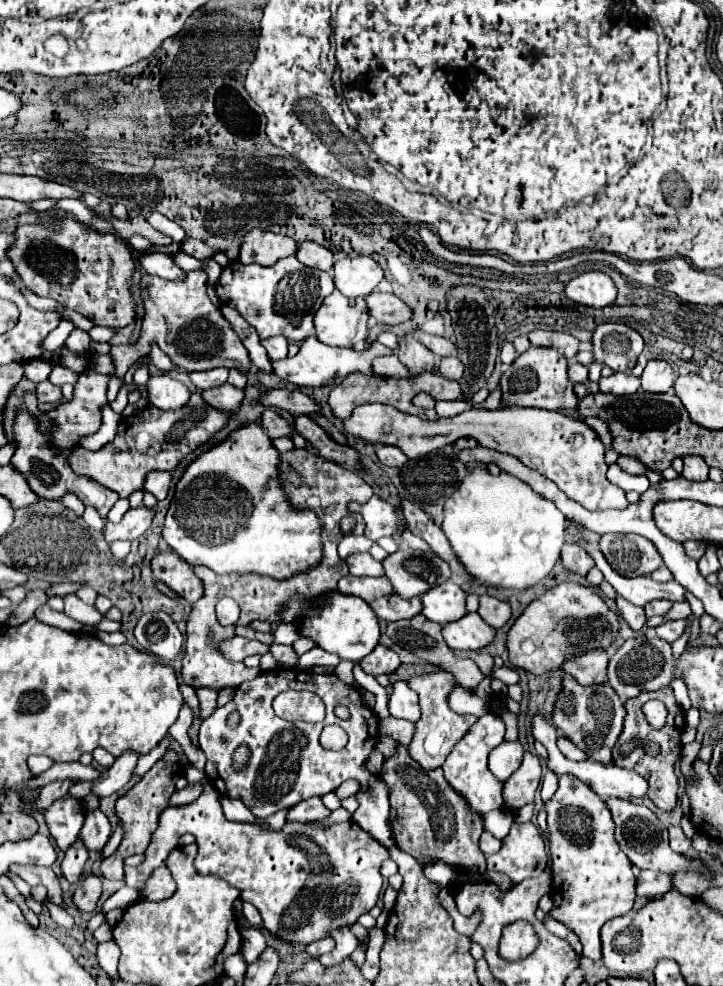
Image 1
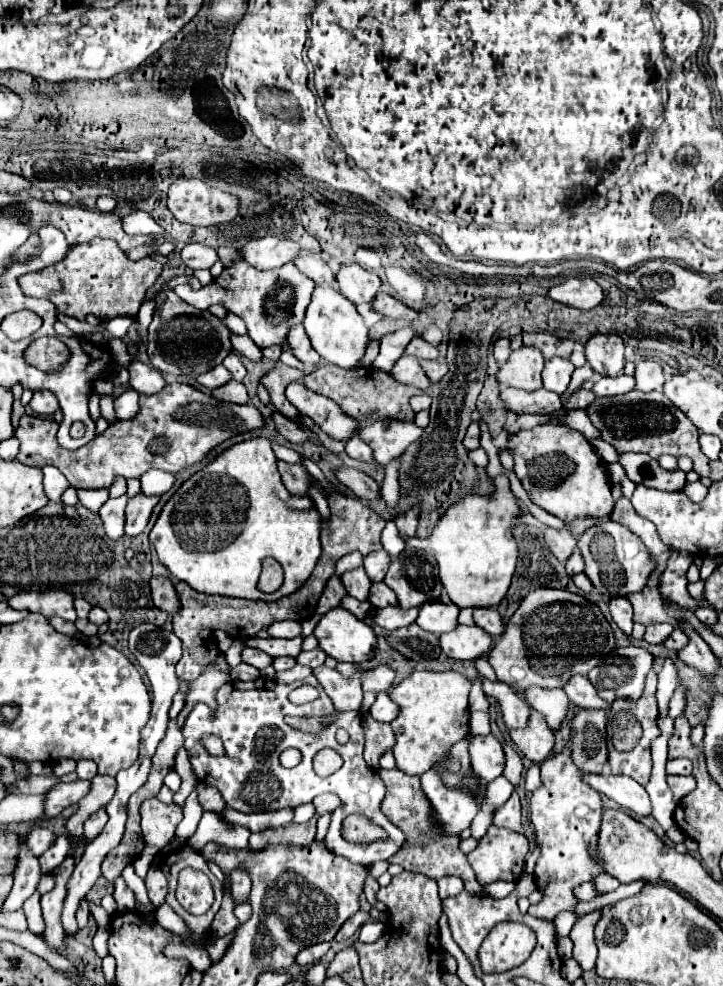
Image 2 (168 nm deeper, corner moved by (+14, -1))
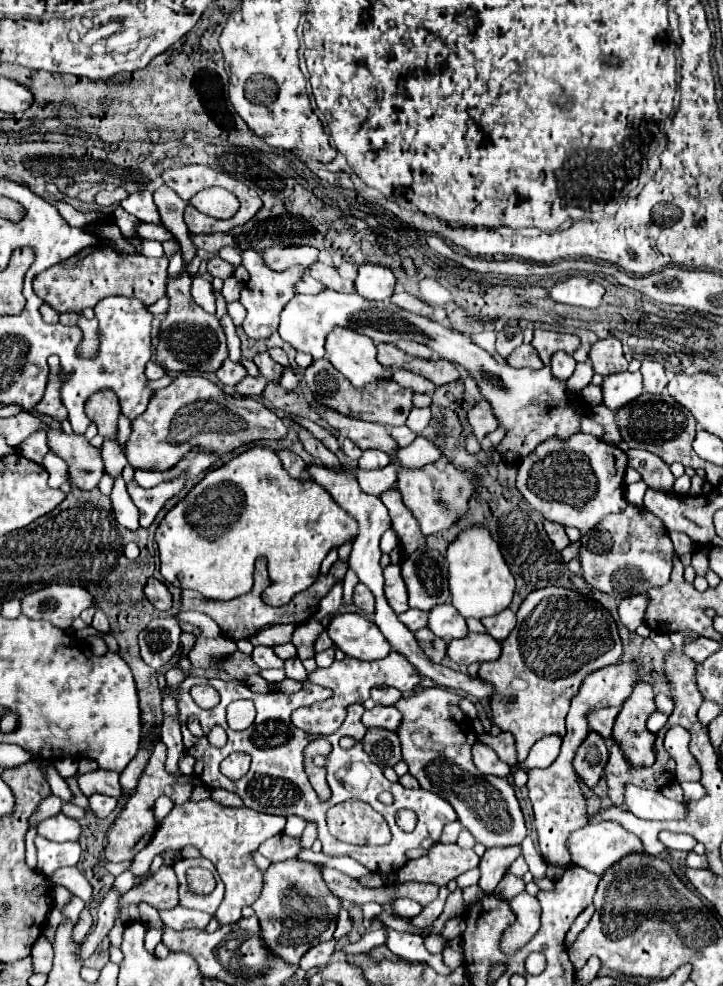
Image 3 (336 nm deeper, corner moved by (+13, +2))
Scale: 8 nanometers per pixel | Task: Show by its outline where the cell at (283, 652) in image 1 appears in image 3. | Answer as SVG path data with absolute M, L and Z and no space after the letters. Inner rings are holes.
M296 658L296 660L286 660L286 676L292 678L292 680L298 680L298 682L306 682L308 680L308 672L304 670L302 662Z

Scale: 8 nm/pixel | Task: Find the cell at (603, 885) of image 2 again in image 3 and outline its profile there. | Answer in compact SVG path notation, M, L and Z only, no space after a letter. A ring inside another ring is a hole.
M593 903L580 914L576 920L571 925L570 929L566 933L565 942L567 946L571 946L576 940L578 934L585 929L588 922L590 921L593 913L594 913L594 905Z

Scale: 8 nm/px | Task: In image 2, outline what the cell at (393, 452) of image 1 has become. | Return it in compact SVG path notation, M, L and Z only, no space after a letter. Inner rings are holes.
M353 435L347 445L345 445L345 451L351 459L357 459L357 461L365 461L365 463L373 463L373 449L363 443L357 435Z

